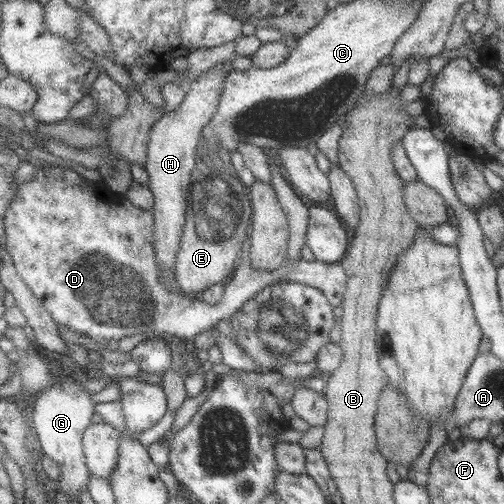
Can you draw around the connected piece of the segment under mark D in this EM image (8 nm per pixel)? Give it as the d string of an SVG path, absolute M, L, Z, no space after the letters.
M57 165L48 167L37 167L34 168L33 178L31 180L19 184L17 188L17 196L13 198L13 204L9 206L6 214L3 217L3 222L6 231L5 247L12 254L14 258L14 263L17 272L21 275L21 278L27 283L27 286L35 293L37 298L43 301L47 310L53 315L55 322L65 325L71 332L79 332L81 335L86 335L91 339L98 341L98 344L104 344L109 340L114 340L119 342L123 340L125 336L133 336L133 334L149 334L154 337L155 334L161 333L171 333L175 336L181 337L191 341L195 336L200 335L202 332L213 329L217 326L221 320L226 320L227 318L233 317L237 312L243 309L243 306L247 301L252 300L265 288L272 286L276 282L281 282L281 279L293 282L299 282L303 284L313 285L315 288L320 288L331 301L333 306L342 306L345 300L347 286L348 286L348 276L345 267L341 262L335 262L333 264L326 263L316 258L311 258L310 256L299 260L299 262L286 262L285 266L279 268L278 270L257 270L253 268L251 262L252 253L252 243L248 237L243 244L243 250L239 254L241 264L235 270L232 278L227 281L225 288L225 294L223 294L223 300L219 304L212 305L207 304L205 301L199 300L199 297L191 296L189 294L185 295L183 292L175 294L171 292L163 282L161 282L161 268L159 268L159 258L157 258L157 247L154 244L154 231L155 231L155 215L154 211L149 209L144 209L133 204L131 200L128 199L127 194L117 194L112 192L109 187L103 182L91 181L81 176L79 172L75 172L73 169L68 169L66 167L60 167Z

